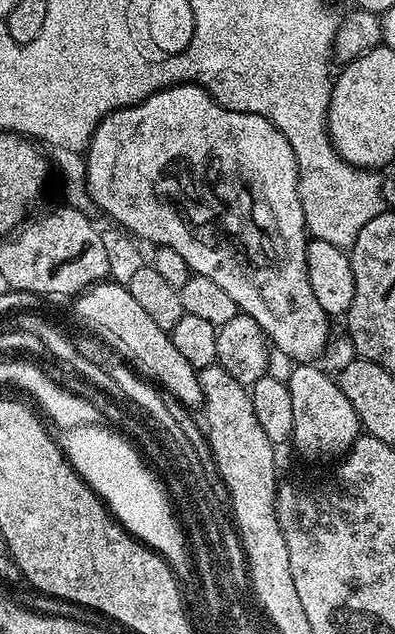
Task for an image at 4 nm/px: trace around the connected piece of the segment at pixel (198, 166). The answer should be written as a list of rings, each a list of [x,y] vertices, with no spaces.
[[[187,83],[184,85],[174,85],[171,89],[161,89],[159,93],[154,93],[147,101],[143,101],[141,105],[130,105],[126,109],[118,109],[115,113],[105,117],[96,127],[96,131],[90,136],[90,143],[85,150],[84,156],[86,158],[86,182],[88,183],[88,191],[92,195],[92,199],[102,209],[103,214],[109,220],[113,221],[118,227],[126,230],[129,236],[143,242],[149,243],[151,246],[162,246],[172,251],[176,251],[186,262],[190,268],[191,274],[199,273],[214,282],[222,288],[223,291],[228,291],[231,299],[236,299],[239,310],[246,313],[252,319],[256,319],[256,323],[260,323],[262,330],[266,332],[267,338],[275,350],[278,349],[286,357],[291,357],[291,362],[294,363],[314,363],[319,359],[318,356],[326,349],[326,344],[330,341],[330,324],[331,318],[324,311],[324,307],[320,307],[320,299],[316,299],[316,295],[312,291],[312,283],[308,279],[308,263],[306,262],[306,246],[308,244],[308,234],[306,232],[306,220],[304,219],[304,207],[300,203],[300,195],[298,194],[298,168],[296,167],[296,155],[292,155],[292,147],[288,147],[288,139],[284,139],[284,135],[278,130],[273,123],[268,119],[264,119],[255,113],[241,113],[235,109],[226,109],[224,106],[219,105],[213,97],[210,96],[206,90],[201,89],[199,85]]]

